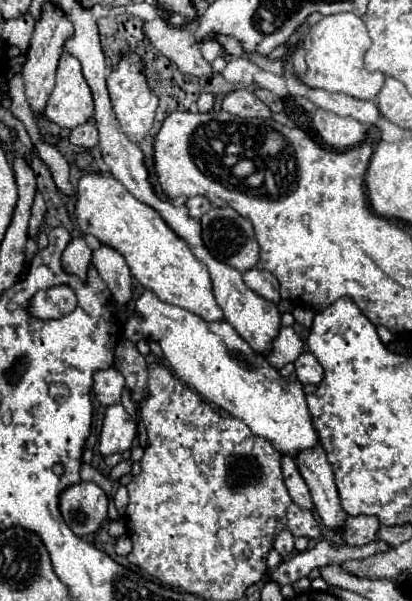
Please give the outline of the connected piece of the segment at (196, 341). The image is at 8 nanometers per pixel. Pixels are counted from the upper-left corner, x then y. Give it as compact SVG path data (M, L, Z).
M148 289L136 299L134 311L136 315L130 316L124 328L125 339L137 343L150 337L156 341L172 371L186 385L228 411L232 417L242 419L254 435L268 439L276 451L294 457L298 451L310 449L318 443L302 383L282 379L278 371L270 367L266 357L256 355L226 321L206 323L202 317L186 309L162 303Z

